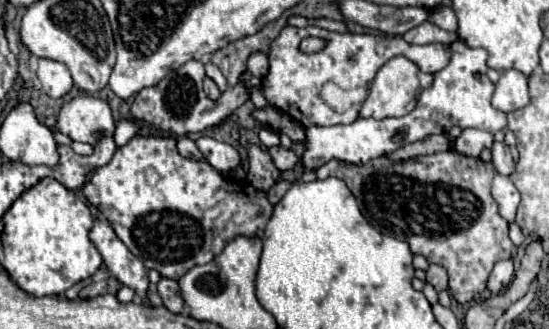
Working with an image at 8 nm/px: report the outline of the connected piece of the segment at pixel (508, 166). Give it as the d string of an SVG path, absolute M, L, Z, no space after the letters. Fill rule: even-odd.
M494 141L494 145L492 145L492 163L494 163L496 171L502 173L502 175L510 175L514 171L514 161L512 161L512 155L510 155L510 149L508 149L506 143Z

